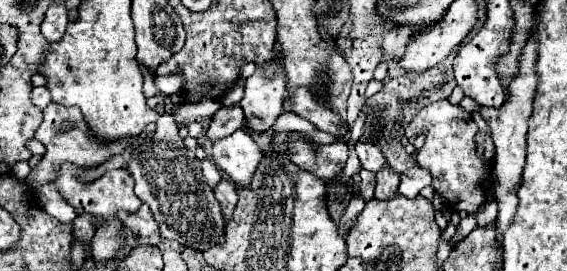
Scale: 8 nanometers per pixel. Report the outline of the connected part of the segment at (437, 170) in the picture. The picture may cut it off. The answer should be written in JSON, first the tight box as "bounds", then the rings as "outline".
{"bounds":[406,99,492,213],"outline":[[[444,99],[420,109],[406,129],[424,129],[426,139],[424,147],[416,155],[416,163],[430,171],[434,191],[446,199],[452,211],[476,213],[486,201],[492,165],[484,155],[478,155],[474,141],[478,127],[472,121],[472,115]]]}

